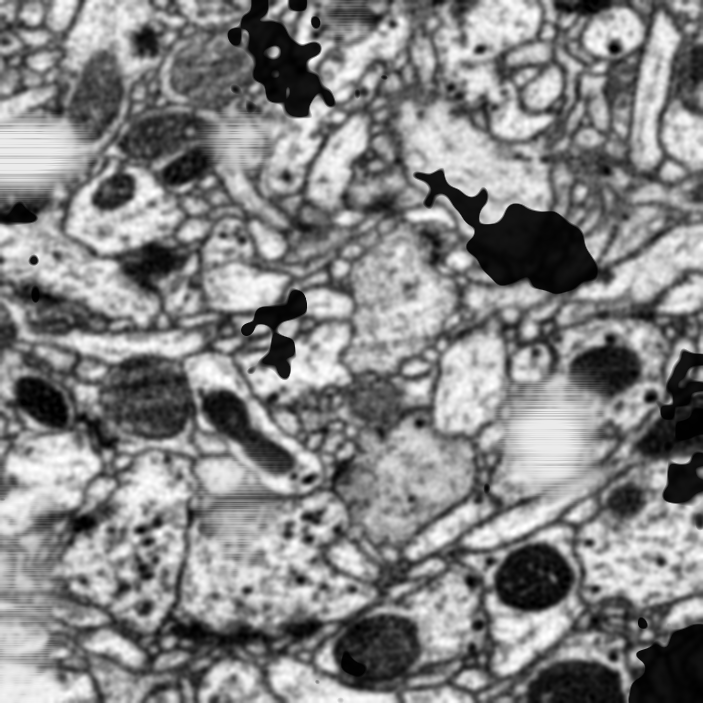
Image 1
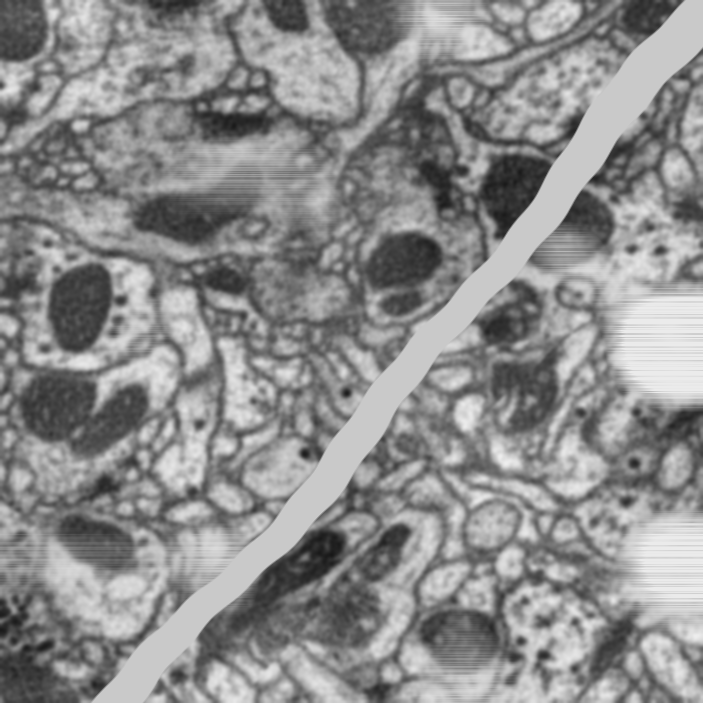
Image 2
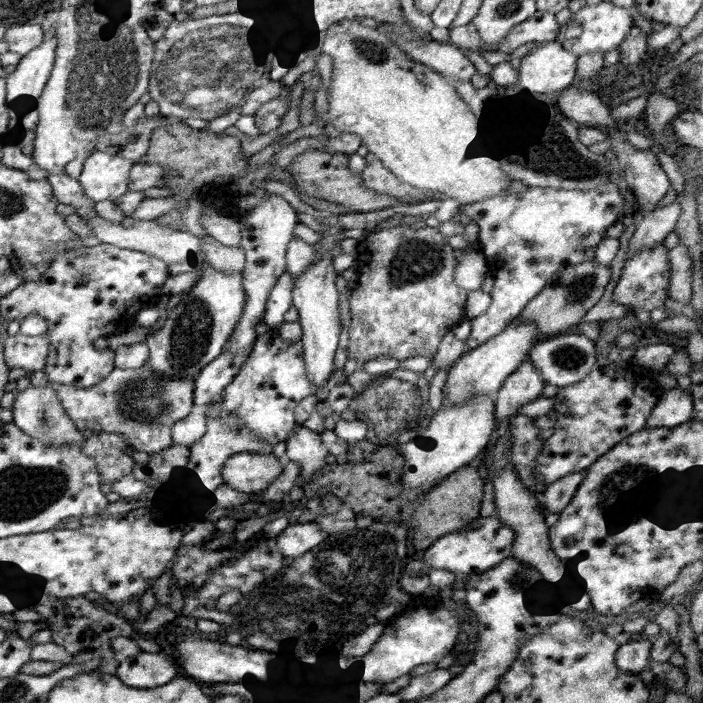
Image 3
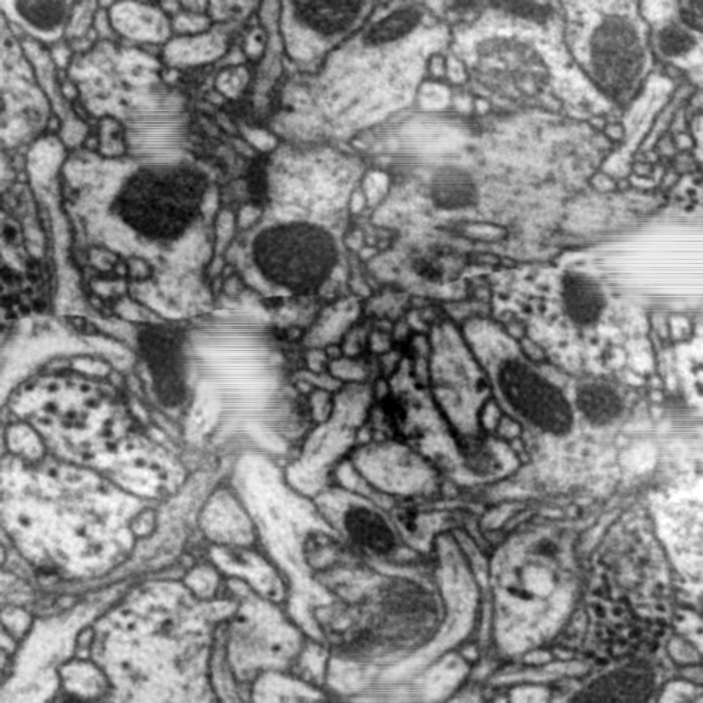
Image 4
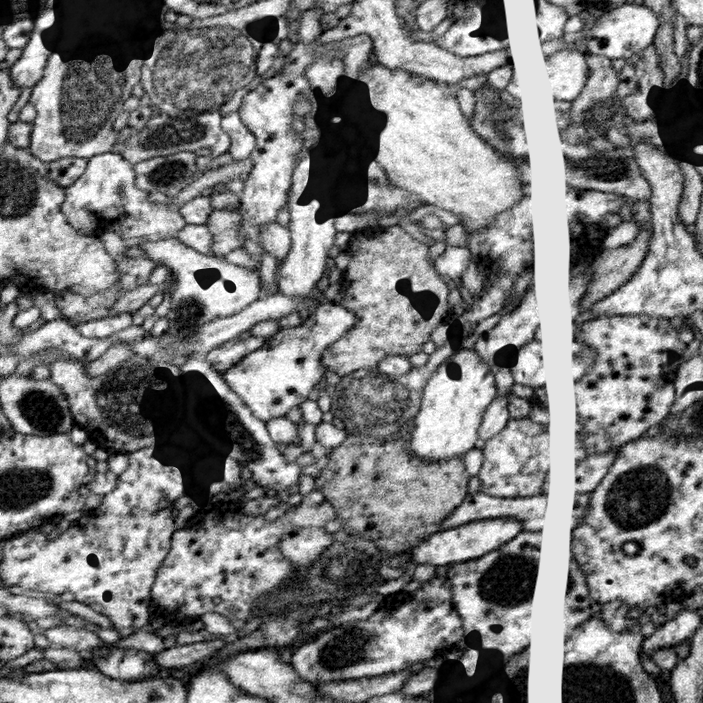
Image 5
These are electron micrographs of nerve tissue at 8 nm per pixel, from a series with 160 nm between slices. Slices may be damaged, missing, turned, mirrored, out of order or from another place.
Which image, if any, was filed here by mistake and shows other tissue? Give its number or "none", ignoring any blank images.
none

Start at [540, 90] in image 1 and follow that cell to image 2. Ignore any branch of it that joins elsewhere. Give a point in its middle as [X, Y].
[474, 42]

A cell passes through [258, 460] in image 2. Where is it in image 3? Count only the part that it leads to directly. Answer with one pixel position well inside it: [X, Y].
[250, 473]

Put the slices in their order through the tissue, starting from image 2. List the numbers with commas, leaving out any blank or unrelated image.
2, 4, 3, 5, 1

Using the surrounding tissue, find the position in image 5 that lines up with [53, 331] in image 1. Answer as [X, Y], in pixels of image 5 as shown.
[50, 331]

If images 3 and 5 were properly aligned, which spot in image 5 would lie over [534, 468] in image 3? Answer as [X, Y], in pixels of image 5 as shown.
[523, 468]

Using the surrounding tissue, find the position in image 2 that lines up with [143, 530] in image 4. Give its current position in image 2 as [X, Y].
[567, 527]

